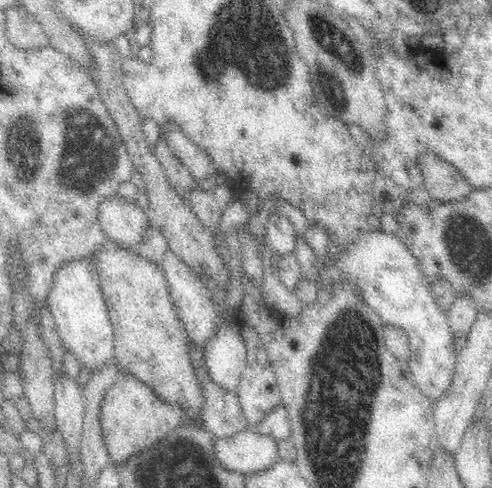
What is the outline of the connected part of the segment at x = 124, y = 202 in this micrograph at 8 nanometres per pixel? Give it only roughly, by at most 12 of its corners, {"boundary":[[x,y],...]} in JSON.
{"boundary":[[120,194],[99,206],[106,239],[136,248],[150,225],[149,211]]}

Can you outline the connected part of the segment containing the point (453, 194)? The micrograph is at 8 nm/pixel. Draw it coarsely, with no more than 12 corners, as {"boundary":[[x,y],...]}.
{"boundary":[[431,152],[417,160],[432,201],[471,195],[463,176]]}

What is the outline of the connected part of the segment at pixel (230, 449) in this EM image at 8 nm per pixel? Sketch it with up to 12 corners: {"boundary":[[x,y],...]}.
{"boundary":[[246,428],[218,438],[216,458],[236,472],[276,464],[271,436]]}

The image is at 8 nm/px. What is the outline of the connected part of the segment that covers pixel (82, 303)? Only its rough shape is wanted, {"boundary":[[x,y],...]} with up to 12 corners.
{"boundary":[[90,262],[64,264],[46,302],[57,339],[86,371],[114,356]]}

